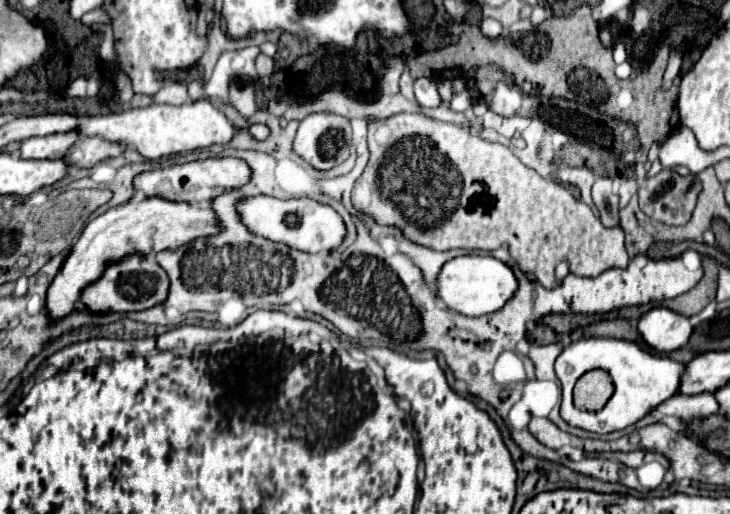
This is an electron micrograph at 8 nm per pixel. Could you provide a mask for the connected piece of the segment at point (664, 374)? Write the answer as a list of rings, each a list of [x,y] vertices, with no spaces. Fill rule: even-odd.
[[[581,338],[563,348],[563,352],[555,360],[557,378],[563,384],[563,404],[561,418],[569,426],[577,426],[589,432],[607,434],[613,430],[623,430],[645,414],[649,414],[663,400],[671,398],[679,390],[679,376],[683,374],[683,364],[675,362],[667,356],[655,356],[647,350],[641,350],[637,344],[615,338]],[[589,370],[605,370],[613,380],[613,396],[601,410],[579,410],[573,404],[573,386],[577,378],[587,374]]]

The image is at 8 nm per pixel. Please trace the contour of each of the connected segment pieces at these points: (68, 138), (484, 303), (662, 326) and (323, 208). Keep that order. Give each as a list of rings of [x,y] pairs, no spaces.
[[[75,132],[67,134],[55,134],[55,136],[43,136],[43,138],[31,138],[23,140],[19,148],[21,158],[63,158],[67,148],[75,144],[79,136]]]
[[[463,254],[455,256],[443,264],[437,276],[437,296],[447,304],[447,308],[465,314],[465,316],[483,316],[491,314],[515,294],[517,280],[507,264],[493,256],[481,254]]]
[[[653,308],[639,318],[637,330],[657,352],[673,352],[687,344],[693,326],[687,316],[679,316],[669,308]]]
[[[257,194],[257,196],[245,196],[237,200],[235,210],[239,214],[241,224],[257,236],[263,236],[271,242],[287,244],[293,250],[301,252],[329,252],[331,248],[337,248],[345,238],[345,224],[341,216],[327,204],[319,204],[311,198],[295,198],[295,200],[279,200],[273,196]]]

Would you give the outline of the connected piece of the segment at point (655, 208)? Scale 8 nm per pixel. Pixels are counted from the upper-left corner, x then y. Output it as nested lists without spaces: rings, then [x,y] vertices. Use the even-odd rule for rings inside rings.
[[[661,170],[655,178],[647,178],[643,186],[639,186],[639,208],[653,220],[663,222],[667,226],[683,226],[691,220],[697,198],[701,194],[701,180],[693,174],[681,176],[675,170]],[[695,178],[695,184],[693,184]]]

